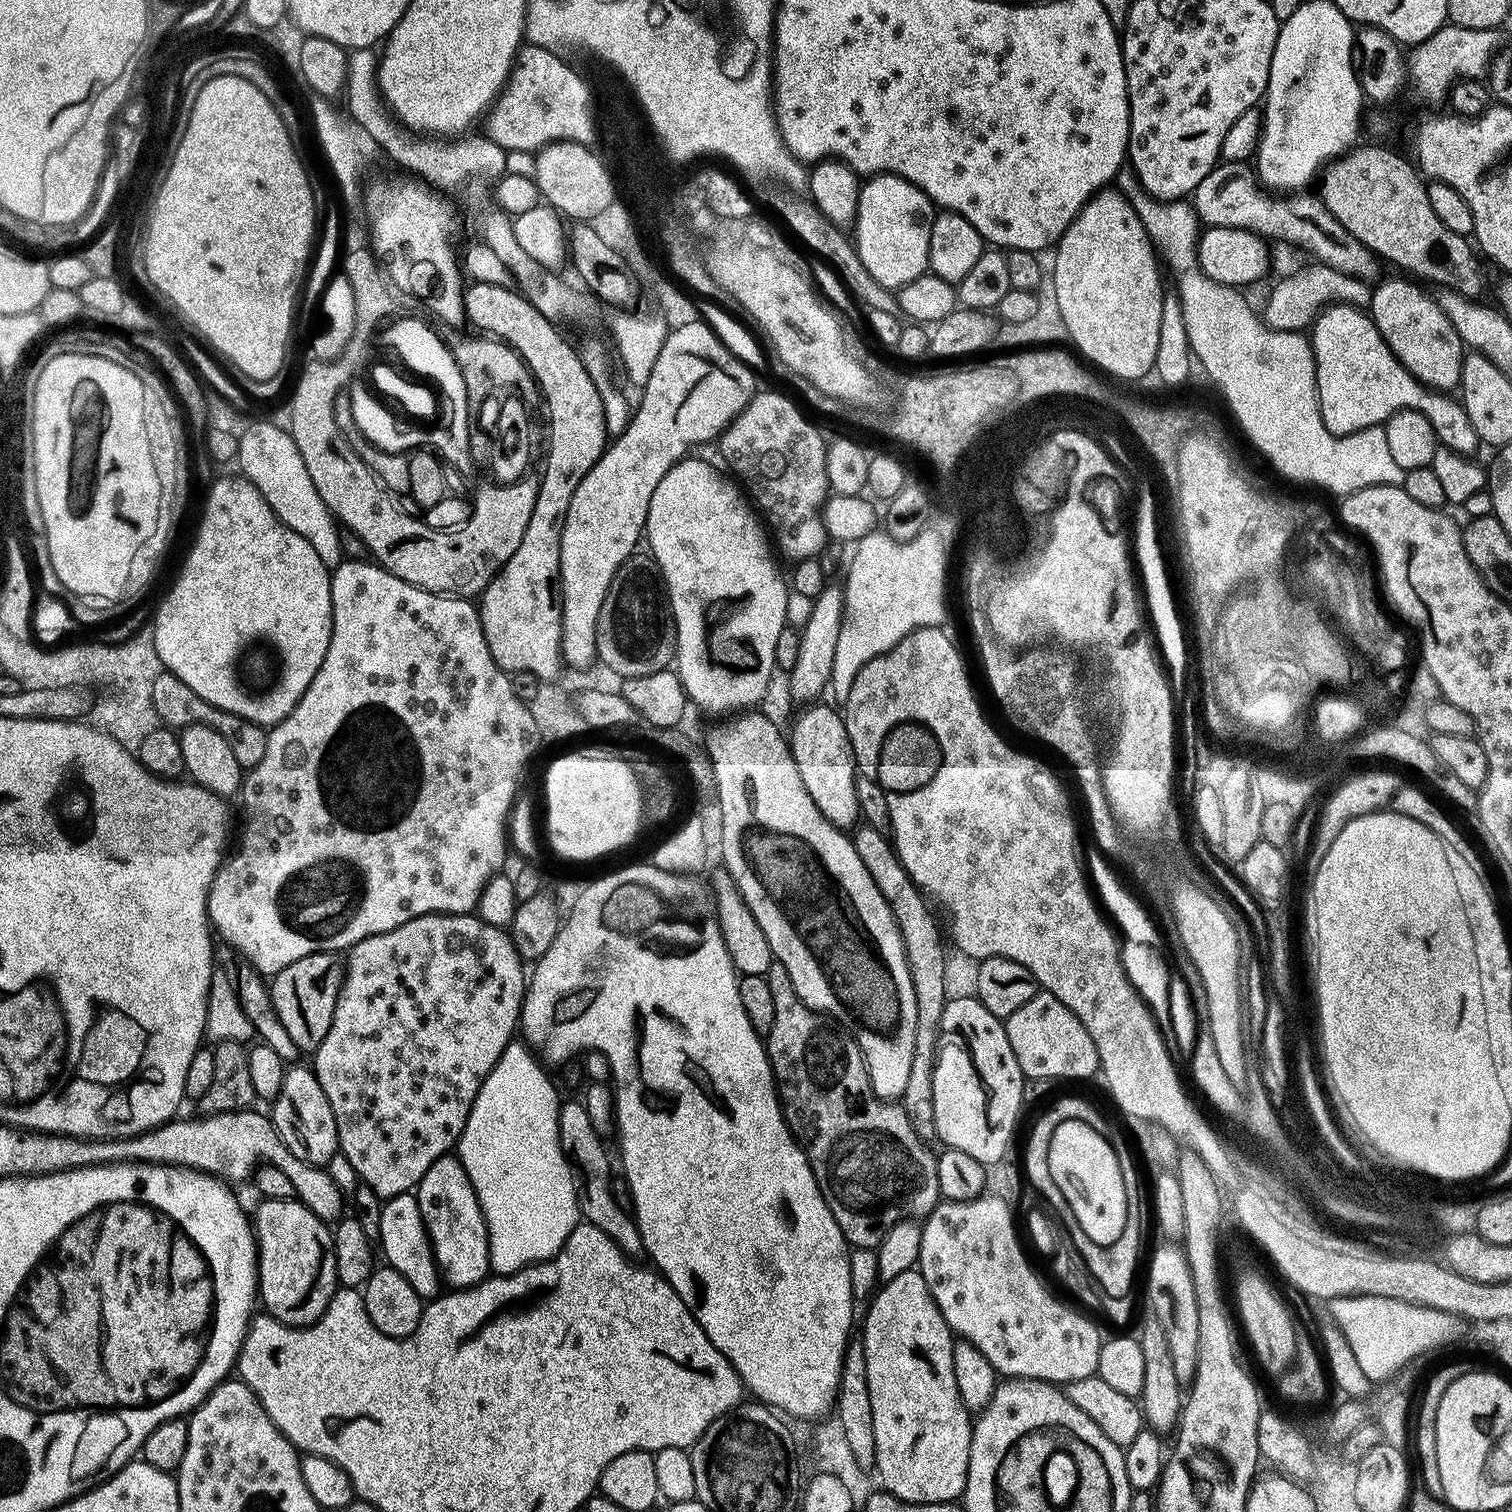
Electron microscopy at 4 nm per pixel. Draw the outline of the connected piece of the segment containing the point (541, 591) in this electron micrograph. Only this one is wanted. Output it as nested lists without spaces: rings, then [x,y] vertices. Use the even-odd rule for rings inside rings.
[[[543,510],[532,513],[532,521],[528,523],[528,544],[524,548],[518,546],[518,550],[508,559],[507,563],[498,574],[498,584],[500,580],[500,594],[504,597],[504,604],[508,608],[482,608],[480,621],[483,624],[484,637],[487,645],[490,646],[491,656],[504,671],[515,672],[522,670],[532,664],[542,664],[544,662],[557,662],[561,659],[562,641],[562,618],[561,609],[557,606],[556,596],[552,594],[554,581],[557,577],[559,566],[559,548],[540,548],[540,540],[548,540],[548,532],[552,532],[552,514]]]

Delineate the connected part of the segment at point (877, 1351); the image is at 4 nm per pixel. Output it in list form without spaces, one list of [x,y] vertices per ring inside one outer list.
[[[918,1270],[883,1281],[868,1302],[862,1339],[866,1354],[866,1386],[870,1386],[870,1411],[874,1414],[874,1467],[880,1472],[879,1483],[907,1504],[959,1501],[968,1477],[974,1420],[958,1394],[958,1378],[954,1378],[952,1327],[946,1318],[942,1318],[942,1310],[938,1310],[930,1286],[926,1286],[926,1278],[922,1278]]]

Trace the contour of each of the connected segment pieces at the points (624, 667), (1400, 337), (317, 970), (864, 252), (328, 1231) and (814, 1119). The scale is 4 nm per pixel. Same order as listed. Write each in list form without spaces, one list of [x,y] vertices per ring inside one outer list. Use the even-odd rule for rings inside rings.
[[[633,554],[613,576],[605,594],[604,604],[596,624],[596,654],[599,663],[604,663],[620,678],[645,676],[669,667],[676,658],[676,625],[670,615],[670,605],[666,599],[666,589],[662,583],[660,569],[655,560],[647,555]]]
[[[1384,280],[1376,289],[1372,292],[1372,312],[1370,311],[1370,319],[1376,328],[1380,331],[1381,337],[1388,344],[1390,351],[1400,361],[1403,366],[1414,379],[1420,381],[1428,390],[1450,390],[1448,388],[1455,389],[1460,383],[1460,367],[1464,365],[1464,357],[1466,355],[1465,345],[1462,343],[1457,331],[1453,328],[1452,323],[1449,322],[1448,316],[1441,310],[1439,303],[1435,299],[1432,300],[1423,292],[1417,283],[1410,284],[1406,280]]]
[[[315,952],[290,962],[270,980],[270,991],[278,1020],[286,1028],[290,1038],[300,1048],[301,1053],[315,1053],[316,1047],[326,1038],[330,1022],[334,1018],[334,1006],[338,1002],[340,987],[344,981],[346,960],[335,952]]]
[[[876,174],[861,183],[854,219],[854,229],[856,228],[854,243],[862,266],[866,266],[866,270],[874,278],[874,282],[878,282],[889,290],[899,290],[904,284],[909,284],[914,278],[923,276],[929,271],[928,251],[930,250],[933,219],[932,201],[922,189],[915,188],[901,176]]]
[[[261,1199],[251,1217],[256,1237],[258,1300],[263,1311],[292,1328],[318,1322],[338,1287],[333,1229],[297,1199]]]
[[[773,962],[766,977],[769,982],[771,997],[774,998],[774,1022],[766,1035],[766,1047],[768,1049],[768,1061],[772,1063],[772,1077],[776,1079],[776,1091],[784,1110],[784,1120],[788,1124],[788,1129],[792,1132],[792,1135],[796,1137],[796,1143],[803,1148],[804,1153],[808,1156],[822,1198],[830,1206],[830,1210],[834,1214],[834,1222],[838,1222],[845,1240],[848,1241],[852,1248],[875,1249],[885,1232],[894,1227],[899,1220],[927,1217],[928,1213],[937,1204],[941,1203],[942,1197],[939,1190],[938,1170],[936,1169],[937,1153],[935,1151],[931,1152],[928,1149],[929,1145],[921,1140],[914,1130],[914,1126],[910,1126],[910,1118],[906,1114],[903,1103],[881,1100],[880,1097],[874,1094],[864,1056],[851,1035],[829,1017],[815,1012],[813,1008],[800,1001],[794,986],[790,982],[790,974],[786,974],[786,970],[781,964]]]

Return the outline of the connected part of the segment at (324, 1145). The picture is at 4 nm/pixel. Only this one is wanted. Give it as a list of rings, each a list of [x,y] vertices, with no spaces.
[[[297,1062],[293,1063],[285,1071],[280,1093],[271,1101],[270,1107],[272,1107],[272,1112],[270,1111],[272,1124],[278,1130],[282,1142],[286,1142],[286,1146],[290,1146],[290,1151],[296,1157],[302,1158],[302,1162],[306,1162],[307,1164],[317,1166],[326,1166],[329,1164],[338,1151],[338,1130],[334,1122],[334,1110],[330,1110],[330,1102],[318,1082],[315,1071],[309,1065],[307,1068],[304,1062]]]

